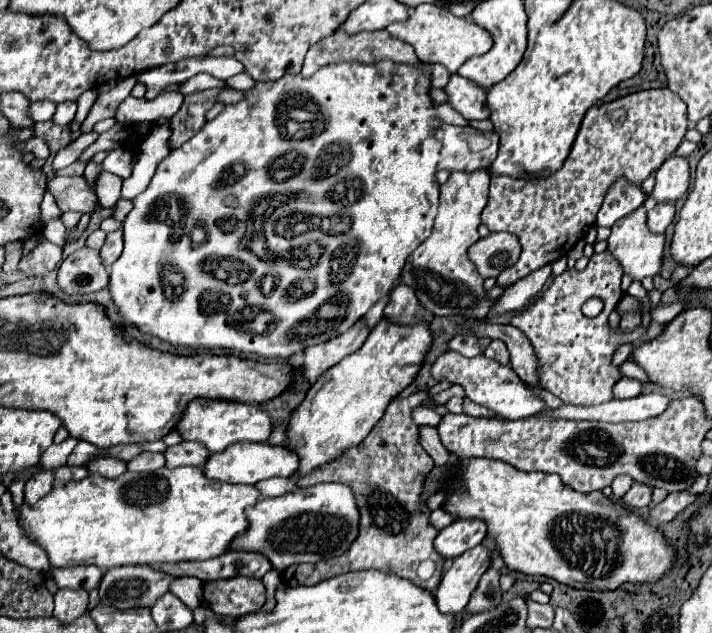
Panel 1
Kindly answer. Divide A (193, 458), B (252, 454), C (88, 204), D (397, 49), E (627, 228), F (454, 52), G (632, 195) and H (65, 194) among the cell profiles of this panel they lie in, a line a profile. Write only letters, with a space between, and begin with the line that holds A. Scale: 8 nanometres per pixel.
A
B
C H
D
E
F
G

